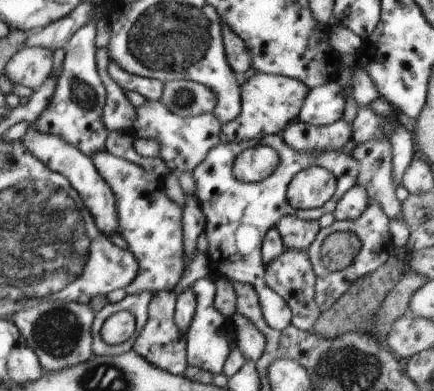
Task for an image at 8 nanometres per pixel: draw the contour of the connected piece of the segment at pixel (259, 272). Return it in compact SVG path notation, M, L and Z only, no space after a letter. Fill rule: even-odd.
M281 134L266 136L264 139L261 139L260 142L256 140L245 142L235 141L232 143L222 141L220 145L214 147L213 151L209 153L209 156L193 171L196 179L196 195L198 195L199 203L206 215L205 235L208 241L208 254L212 257L213 274L216 275L216 277L229 278L232 282L241 281L242 283L253 285L254 289L258 291L258 295L260 295L262 315L264 315L272 329L282 331L288 328L289 325L293 323L293 309L290 309L289 302L285 300L285 297L280 297L274 289L270 289L270 286L266 285L267 267L266 263L264 263L264 259L262 259L262 243L264 243L264 239L266 239L266 233L268 233L270 229L275 228L278 222L286 216L295 216L298 217L298 219L304 220L319 220L323 215L332 214L337 205L337 201L357 183L358 169L360 166L357 161L354 161L353 157L350 157L349 149L352 147L353 142L349 141L344 149L337 151L296 151L285 142ZM259 145L274 147L274 149L278 151L278 155L280 155L281 159L280 168L272 173L269 181L245 182L236 179L233 172L236 157L244 150L258 147ZM312 166L325 167L326 171L329 171L335 177L335 192L332 193L332 197L326 201L326 205L322 205L322 207L294 209L294 206L290 205L287 194L290 182L298 173Z

